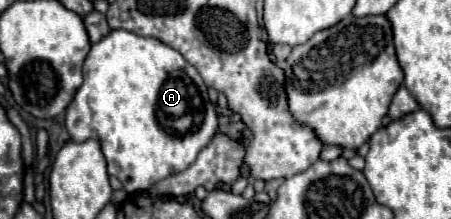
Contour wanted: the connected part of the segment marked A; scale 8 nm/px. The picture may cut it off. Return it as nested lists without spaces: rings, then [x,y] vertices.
[[[112,31],[94,43],[84,67],[84,83],[66,109],[66,129],[74,141],[98,139],[108,161],[108,173],[116,177],[128,193],[146,191],[152,183],[188,169],[198,153],[210,145],[218,119],[208,99],[200,73],[172,47],[132,31]]]

